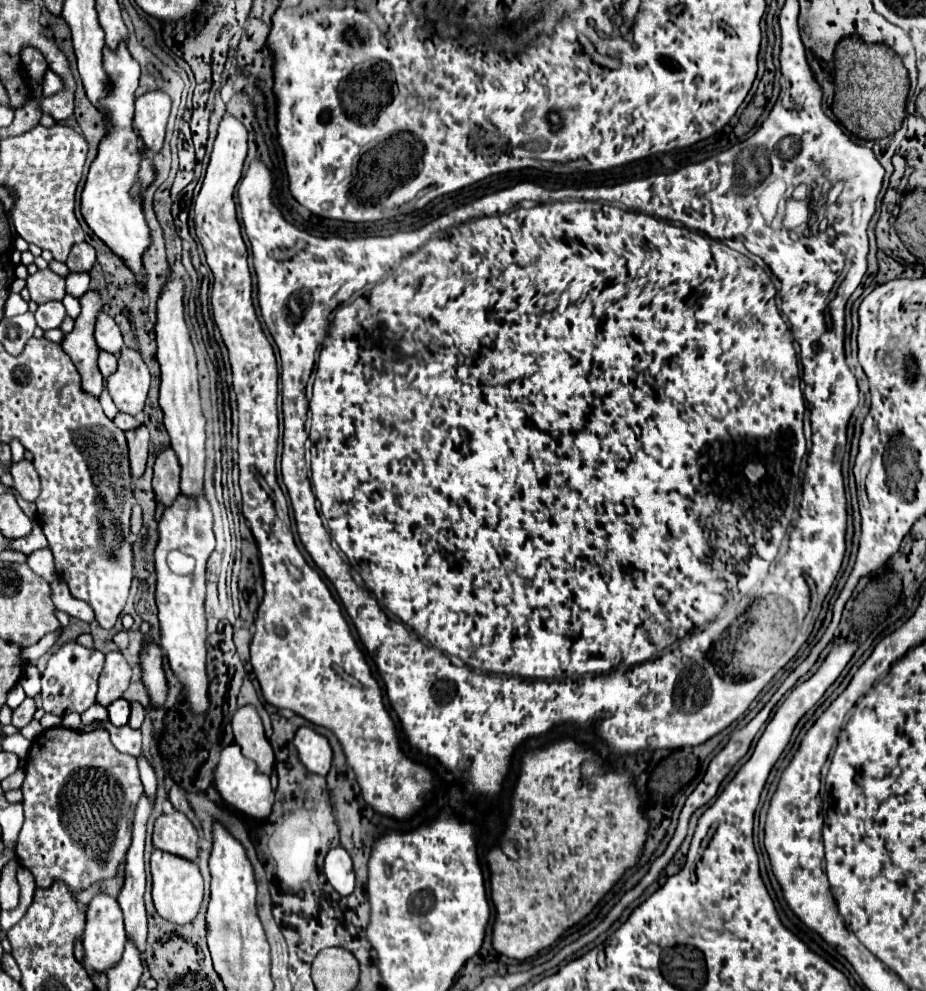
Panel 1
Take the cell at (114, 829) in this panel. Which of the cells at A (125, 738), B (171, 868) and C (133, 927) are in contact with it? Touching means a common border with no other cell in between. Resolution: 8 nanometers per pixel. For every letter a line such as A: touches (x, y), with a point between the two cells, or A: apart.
A: touches (116, 747)
B: apart
C: touches (132, 828)

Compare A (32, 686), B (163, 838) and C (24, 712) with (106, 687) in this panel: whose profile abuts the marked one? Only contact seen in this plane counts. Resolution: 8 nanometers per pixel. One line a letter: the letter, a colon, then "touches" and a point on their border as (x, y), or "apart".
A: apart
B: apart
C: apart

